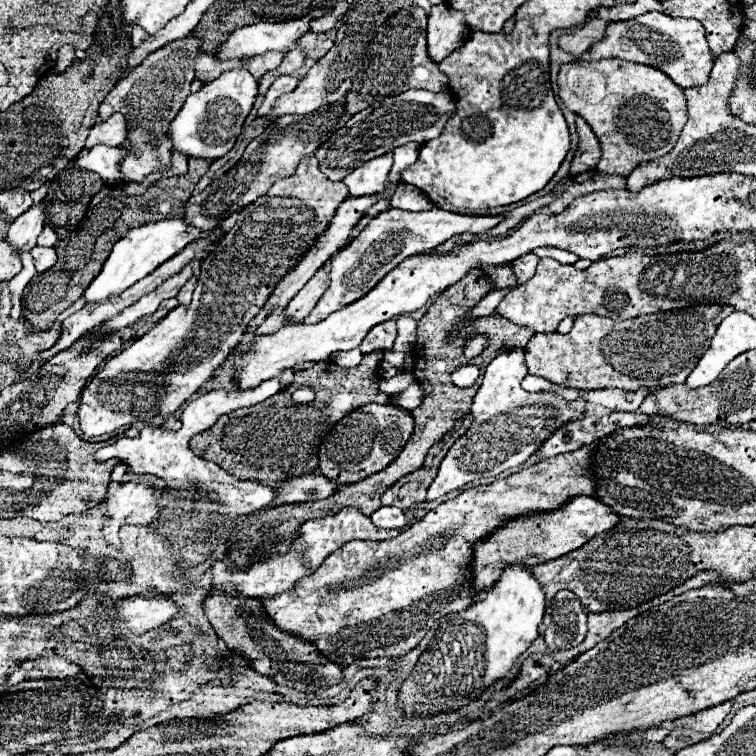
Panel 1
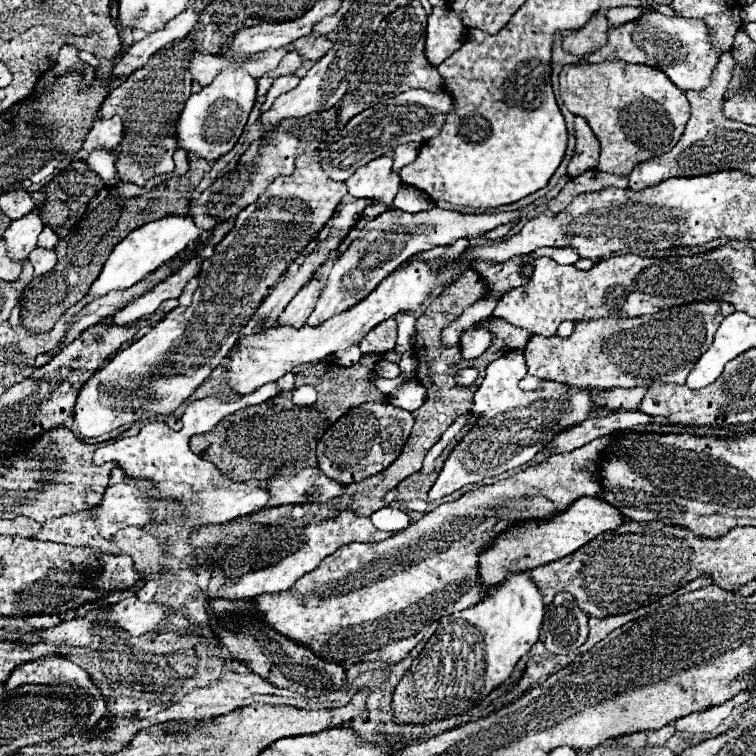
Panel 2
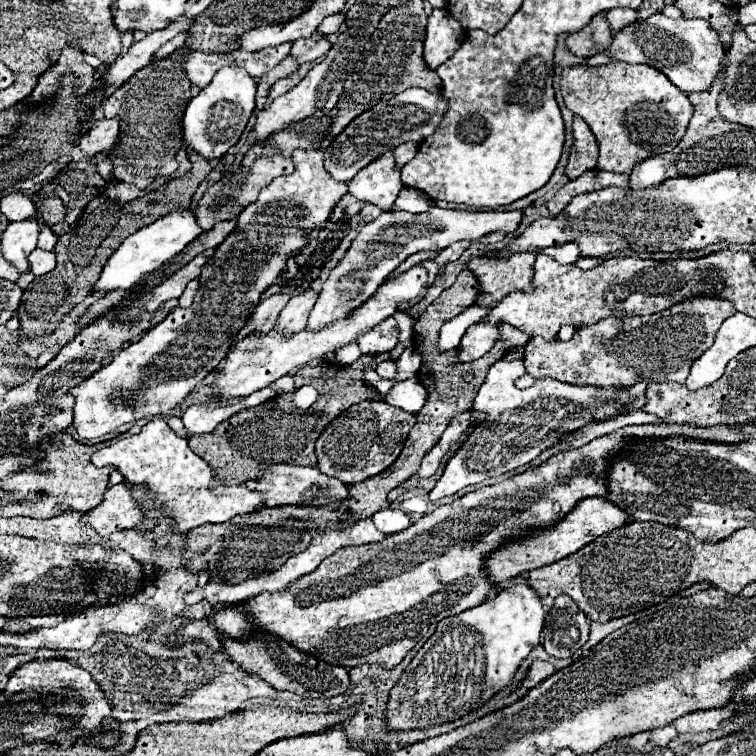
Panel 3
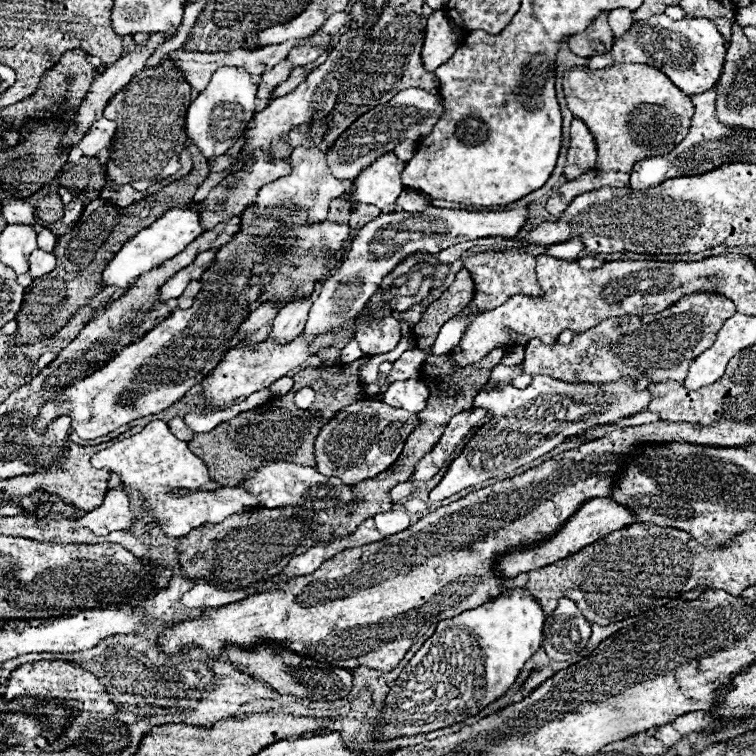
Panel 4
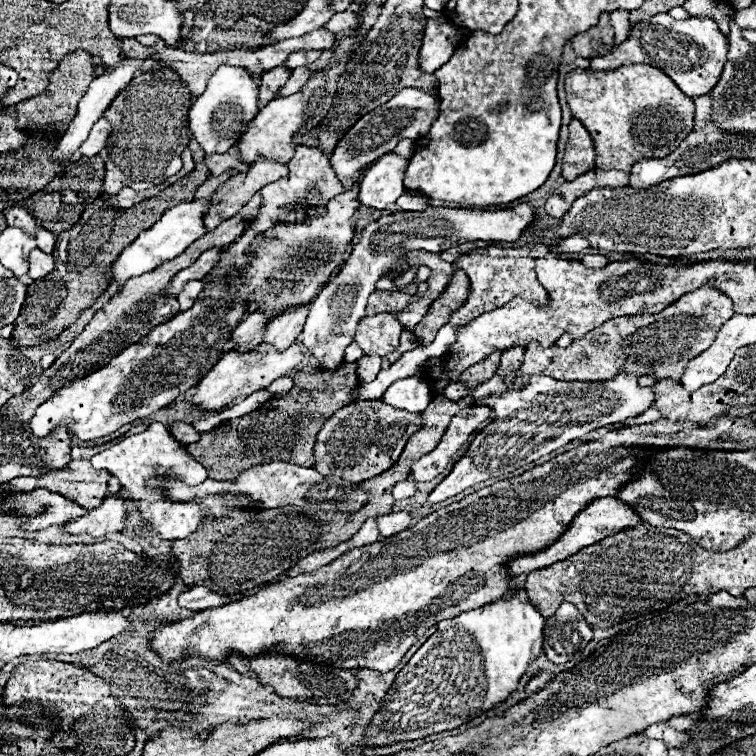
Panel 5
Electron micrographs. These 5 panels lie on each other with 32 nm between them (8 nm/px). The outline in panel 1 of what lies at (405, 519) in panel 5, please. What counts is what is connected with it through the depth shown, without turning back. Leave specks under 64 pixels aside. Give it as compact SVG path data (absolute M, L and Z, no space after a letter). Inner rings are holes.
M382 506L370 518L374 520L378 528L404 528L406 526L404 512L400 512L398 508L390 508L390 506Z

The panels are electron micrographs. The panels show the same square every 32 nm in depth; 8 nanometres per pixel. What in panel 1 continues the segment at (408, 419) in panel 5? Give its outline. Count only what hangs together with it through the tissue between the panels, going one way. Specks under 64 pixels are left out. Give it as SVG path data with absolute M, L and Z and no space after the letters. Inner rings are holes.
M364 404L338 420L338 424L324 436L318 448L318 468L320 472L338 482L338 484L354 484L380 472L388 464L392 464L402 448L406 446L414 428L412 414L392 404Z

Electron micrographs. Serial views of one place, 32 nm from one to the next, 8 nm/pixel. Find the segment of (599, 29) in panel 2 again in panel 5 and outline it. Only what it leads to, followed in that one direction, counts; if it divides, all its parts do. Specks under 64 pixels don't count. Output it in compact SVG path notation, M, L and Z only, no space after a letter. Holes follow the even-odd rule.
M602 14L598 26L594 26L592 30L578 34L570 40L570 46L574 48L574 52L582 58L590 58L590 56L606 56L606 52L610 52L610 48L614 46L614 28L610 26L610 14Z

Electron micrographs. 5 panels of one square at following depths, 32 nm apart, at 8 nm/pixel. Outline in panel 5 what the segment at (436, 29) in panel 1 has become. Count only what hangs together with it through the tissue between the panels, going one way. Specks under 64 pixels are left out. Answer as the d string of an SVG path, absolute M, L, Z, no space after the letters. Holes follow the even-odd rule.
M428 20L418 54L418 68L422 68L422 72L432 74L442 64L446 64L446 60L450 60L456 48L458 48L456 26L448 22Z

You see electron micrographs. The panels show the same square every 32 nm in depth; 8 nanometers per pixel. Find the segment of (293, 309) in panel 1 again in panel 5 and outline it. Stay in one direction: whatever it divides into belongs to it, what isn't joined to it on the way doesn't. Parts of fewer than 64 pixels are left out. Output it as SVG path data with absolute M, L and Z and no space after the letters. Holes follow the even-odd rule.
M300 306L296 310L284 312L282 316L274 318L274 322L264 332L264 344L270 344L282 352L282 348L288 348L302 332L304 322L308 316L308 306Z

